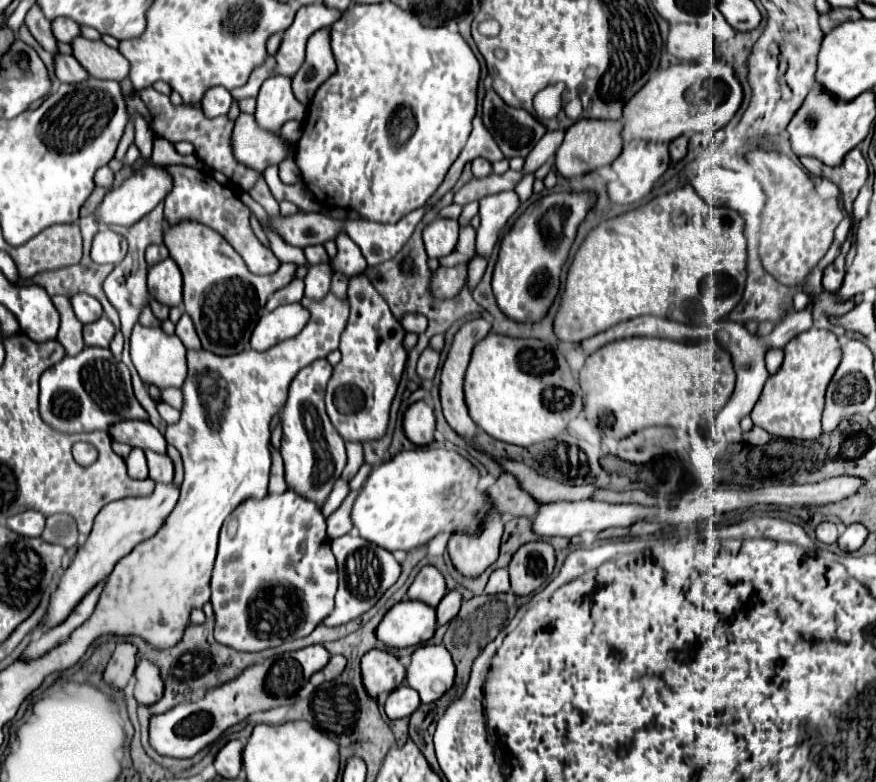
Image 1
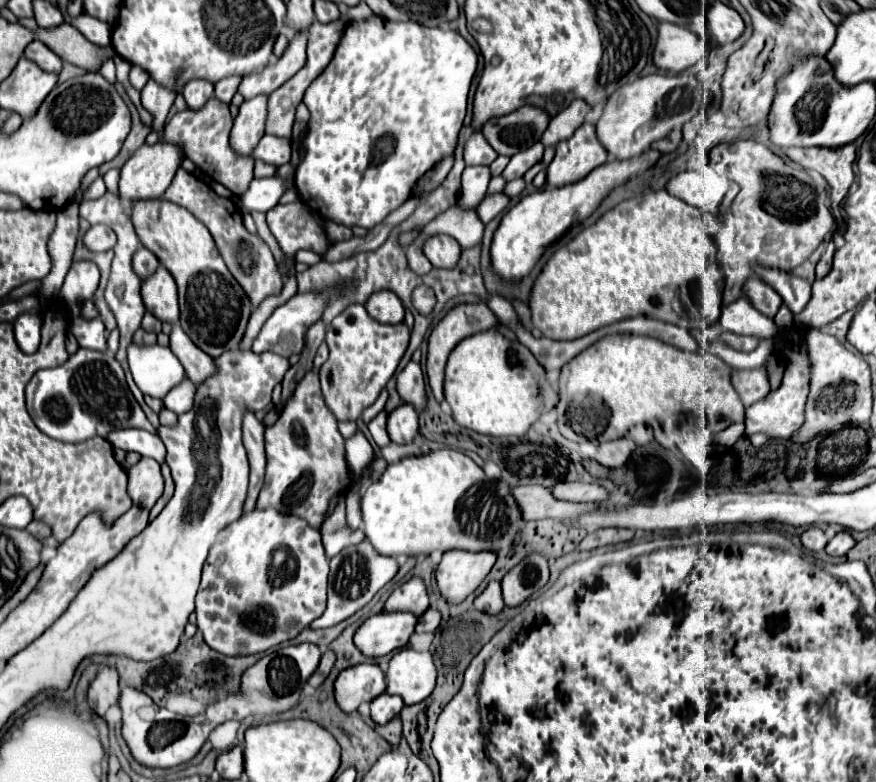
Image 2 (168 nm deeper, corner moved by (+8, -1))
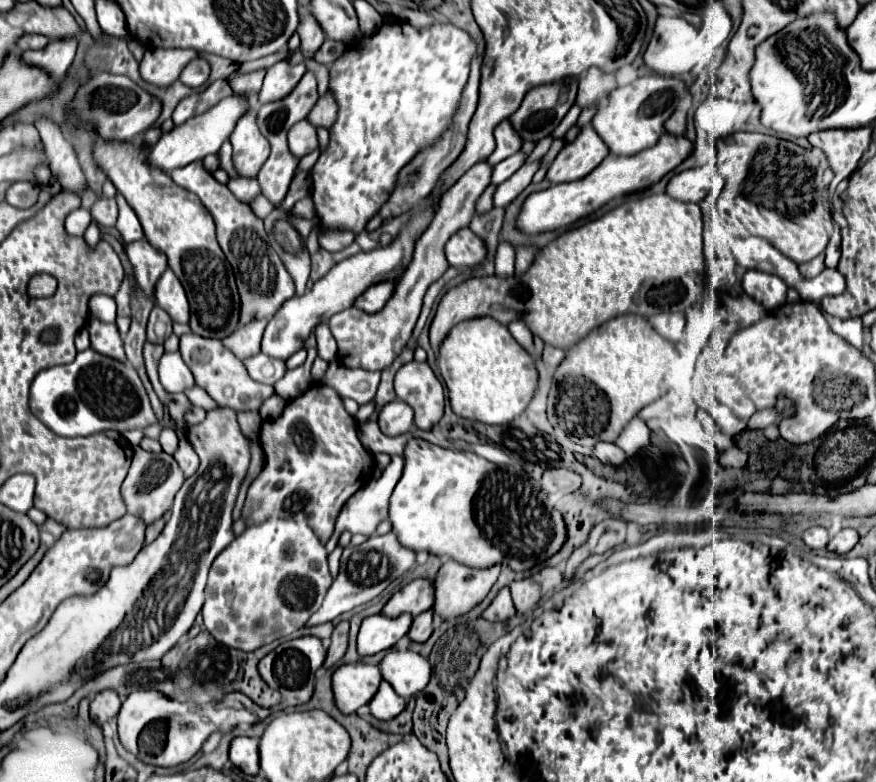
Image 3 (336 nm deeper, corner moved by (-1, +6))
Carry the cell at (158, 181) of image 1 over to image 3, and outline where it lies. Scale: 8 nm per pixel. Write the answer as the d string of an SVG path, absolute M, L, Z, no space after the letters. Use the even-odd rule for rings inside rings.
M231 96L229 100L223 100L221 104L213 106L209 112L205 112L203 116L197 116L193 120L187 120L185 124L181 124L181 128L173 128L167 134L161 134L161 138L157 140L157 144L151 148L149 156L147 156L147 164L153 168L159 168L163 172L171 172L175 168L183 168L195 160L203 160L207 154L215 154L217 148L229 138L229 134L233 132L239 116L243 116L249 110L249 102L245 100L245 96Z

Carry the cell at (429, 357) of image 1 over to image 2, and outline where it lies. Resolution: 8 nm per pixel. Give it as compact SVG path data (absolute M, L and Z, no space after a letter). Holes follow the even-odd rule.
M410 361L402 373L396 377L396 389L398 395L402 397L404 403L412 405L418 409L418 413L422 413L426 409L426 387L424 387L424 375L418 363Z

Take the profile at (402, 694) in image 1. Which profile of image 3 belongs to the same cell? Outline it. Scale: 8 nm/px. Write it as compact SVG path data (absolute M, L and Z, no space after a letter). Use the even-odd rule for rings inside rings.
M383 682L379 686L379 690L377 690L377 694L373 696L373 700L369 702L371 714L377 720L391 720L391 718L395 718L397 714L403 712L405 706L407 706L405 698L399 696L389 682Z

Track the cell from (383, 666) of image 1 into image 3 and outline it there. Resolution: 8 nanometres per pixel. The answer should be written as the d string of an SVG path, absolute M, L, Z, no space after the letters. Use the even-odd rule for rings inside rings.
M355 662L339 666L333 674L335 704L343 712L357 712L375 696L381 680L381 670L375 664Z

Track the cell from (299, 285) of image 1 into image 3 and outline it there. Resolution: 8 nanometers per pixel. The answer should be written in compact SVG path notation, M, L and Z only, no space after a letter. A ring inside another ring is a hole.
M263 318L261 320L253 320L249 324L237 328L237 332L233 332L233 336L229 336L229 340L223 340L223 344L229 346L229 350L239 360L255 356L259 352L265 326L267 326L267 320L263 320Z

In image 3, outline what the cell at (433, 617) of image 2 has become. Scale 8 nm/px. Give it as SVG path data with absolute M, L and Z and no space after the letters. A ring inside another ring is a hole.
M427 610L421 616L415 616L411 630L409 630L409 638L415 642L425 642L433 632L433 620L435 620L433 610Z

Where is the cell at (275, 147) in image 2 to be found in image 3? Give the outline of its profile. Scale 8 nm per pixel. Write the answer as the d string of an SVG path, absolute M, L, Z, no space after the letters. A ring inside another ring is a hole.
M307 120L297 122L287 134L287 142L289 142L289 150L291 150L293 156L301 158L301 156L309 154L311 150L317 148L315 126L311 126Z

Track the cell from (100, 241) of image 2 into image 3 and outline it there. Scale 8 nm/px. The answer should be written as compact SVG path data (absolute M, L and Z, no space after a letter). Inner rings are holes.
M101 198L93 208L91 216L95 222L99 222L105 228L113 228L117 222L117 204L115 198Z

